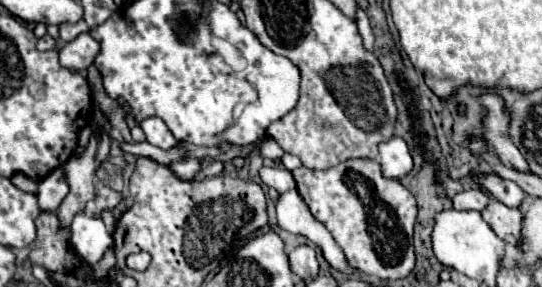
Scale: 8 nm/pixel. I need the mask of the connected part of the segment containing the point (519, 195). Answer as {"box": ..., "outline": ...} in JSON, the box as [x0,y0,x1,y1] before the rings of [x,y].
{"box":[473,174,525,208],"outline":[[[473,174],[473,182],[505,206],[517,208],[525,198],[525,192],[515,182],[503,180],[497,174]]]}

